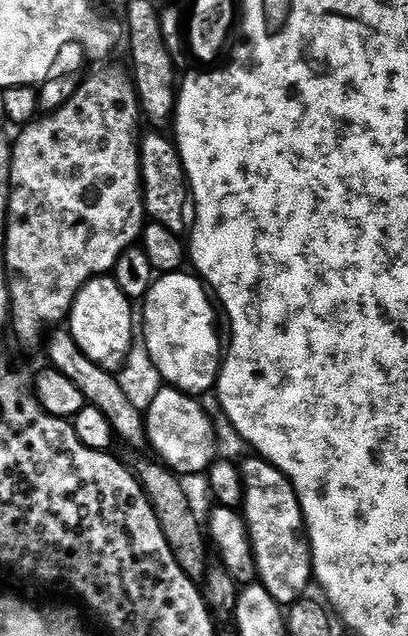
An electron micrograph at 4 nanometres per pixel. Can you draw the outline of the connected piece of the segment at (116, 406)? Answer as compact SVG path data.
M62 330L61 333L52 336L47 350L50 362L54 369L60 371L69 378L79 390L81 390L86 403L99 408L114 430L114 435L133 448L145 448L148 445L148 438L145 430L144 413L135 408L131 401L123 392L118 377L105 370L102 366L97 366L89 357L79 348L73 335L68 331Z

